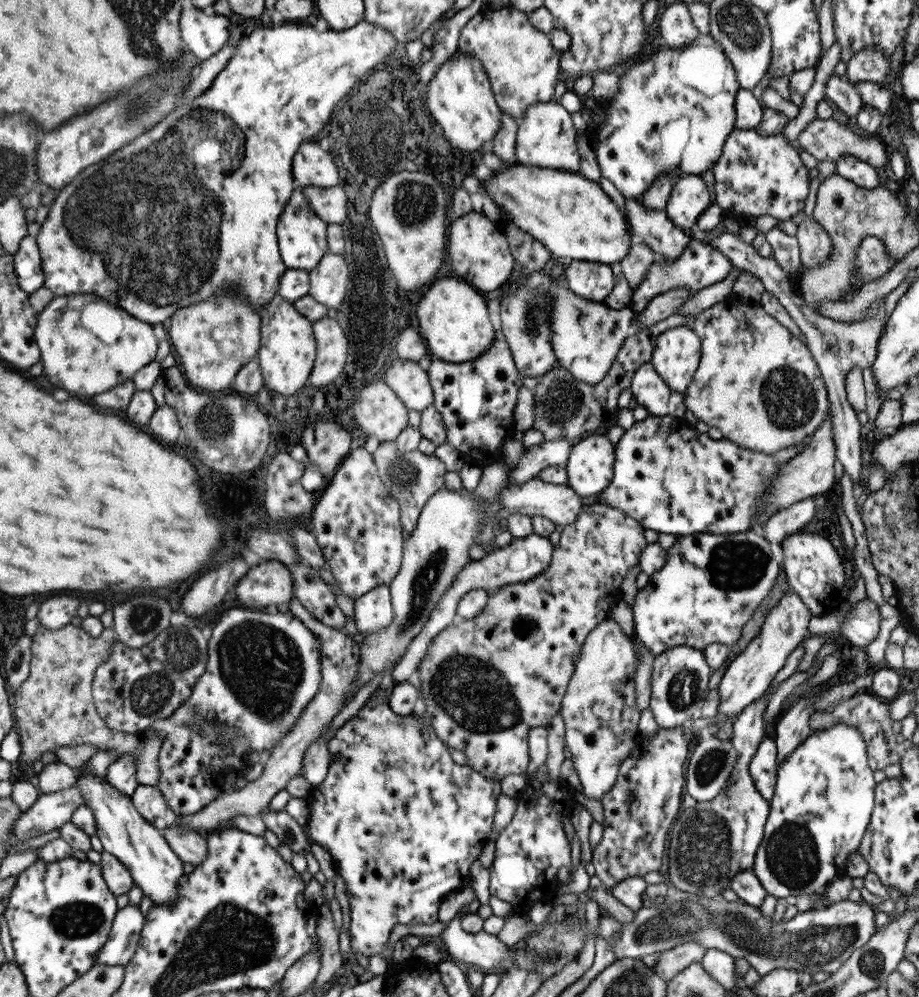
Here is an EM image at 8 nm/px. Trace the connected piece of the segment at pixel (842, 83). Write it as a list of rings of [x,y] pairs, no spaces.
[[[835,74],[830,76],[830,79],[825,83],[824,98],[833,102],[842,113],[853,118],[857,116],[857,112],[861,110],[861,105],[863,105],[851,83]]]

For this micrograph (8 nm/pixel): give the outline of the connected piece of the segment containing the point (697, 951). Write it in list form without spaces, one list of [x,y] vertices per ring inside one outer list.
[[[696,942],[678,944],[673,948],[660,951],[652,969],[657,973],[657,976],[668,981],[677,971],[685,968],[691,962],[700,962],[705,950],[707,948],[699,946]]]

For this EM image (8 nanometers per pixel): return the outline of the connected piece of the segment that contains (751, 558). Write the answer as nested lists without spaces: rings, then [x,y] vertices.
[[[751,529],[742,533],[727,532],[725,535],[696,532],[676,536],[674,543],[666,550],[665,564],[648,576],[645,587],[637,590],[629,607],[633,634],[655,657],[677,645],[697,648],[702,652],[713,643],[735,644],[741,638],[741,631],[749,617],[777,582],[779,565],[769,551],[769,543]]]

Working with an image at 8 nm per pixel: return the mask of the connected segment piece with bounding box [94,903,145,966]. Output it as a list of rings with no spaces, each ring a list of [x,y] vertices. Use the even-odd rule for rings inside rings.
[[[133,903],[116,912],[112,932],[96,954],[94,965],[123,966],[133,956],[145,917]]]

